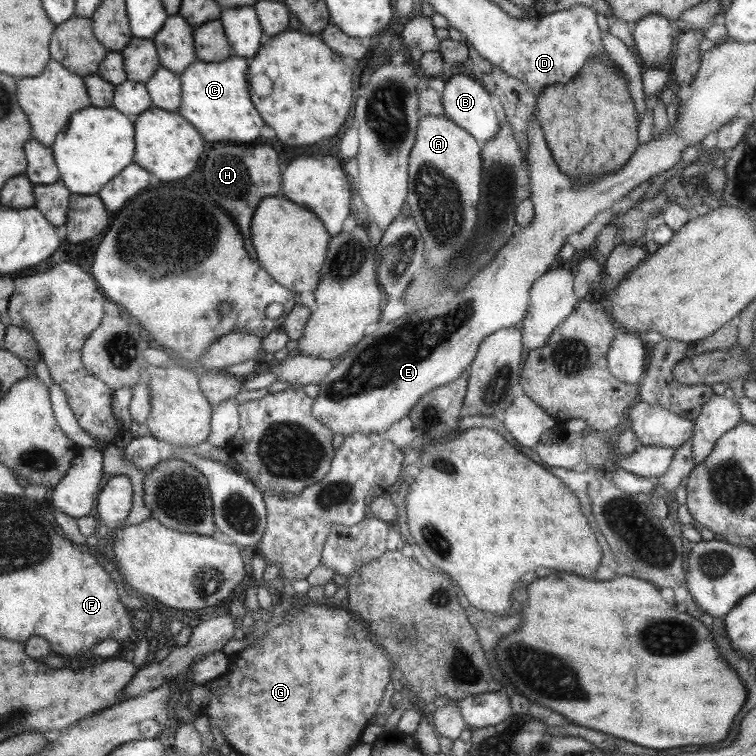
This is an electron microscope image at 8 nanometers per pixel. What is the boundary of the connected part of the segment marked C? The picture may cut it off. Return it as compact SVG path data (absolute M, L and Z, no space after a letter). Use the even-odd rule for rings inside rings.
M233 54L223 61L196 61L180 72L181 98L177 112L191 120L191 124L195 124L199 132L203 132L203 140L251 142L259 136L263 122L249 100L245 72L247 62Z

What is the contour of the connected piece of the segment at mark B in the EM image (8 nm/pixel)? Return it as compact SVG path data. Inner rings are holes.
M452 74L444 84L444 89L441 92L442 107L444 108L444 116L449 120L454 121L459 128L464 128L471 136L482 145L491 138L494 138L498 132L499 120L489 104L489 96L487 92L473 82L473 79L467 75Z

